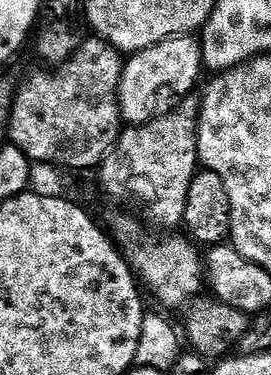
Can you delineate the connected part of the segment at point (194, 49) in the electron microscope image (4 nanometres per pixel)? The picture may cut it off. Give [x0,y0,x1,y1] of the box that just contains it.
[120,35,202,126]

